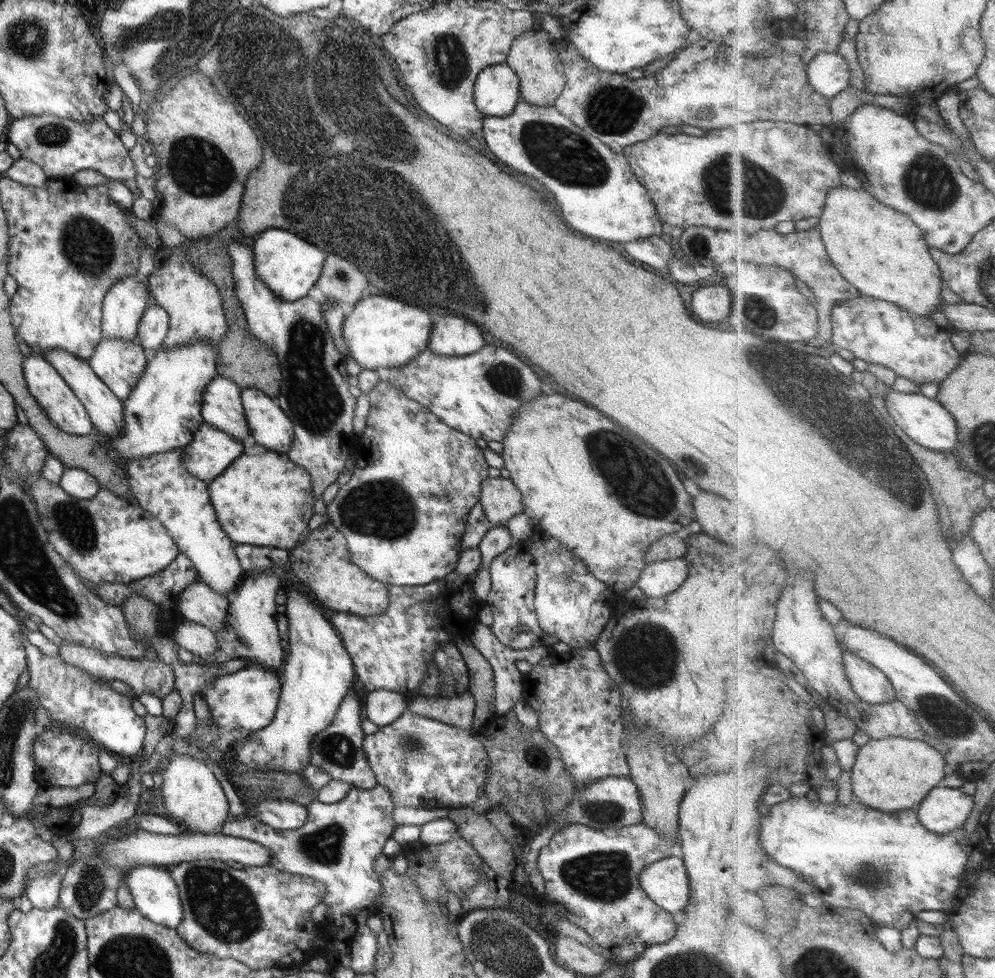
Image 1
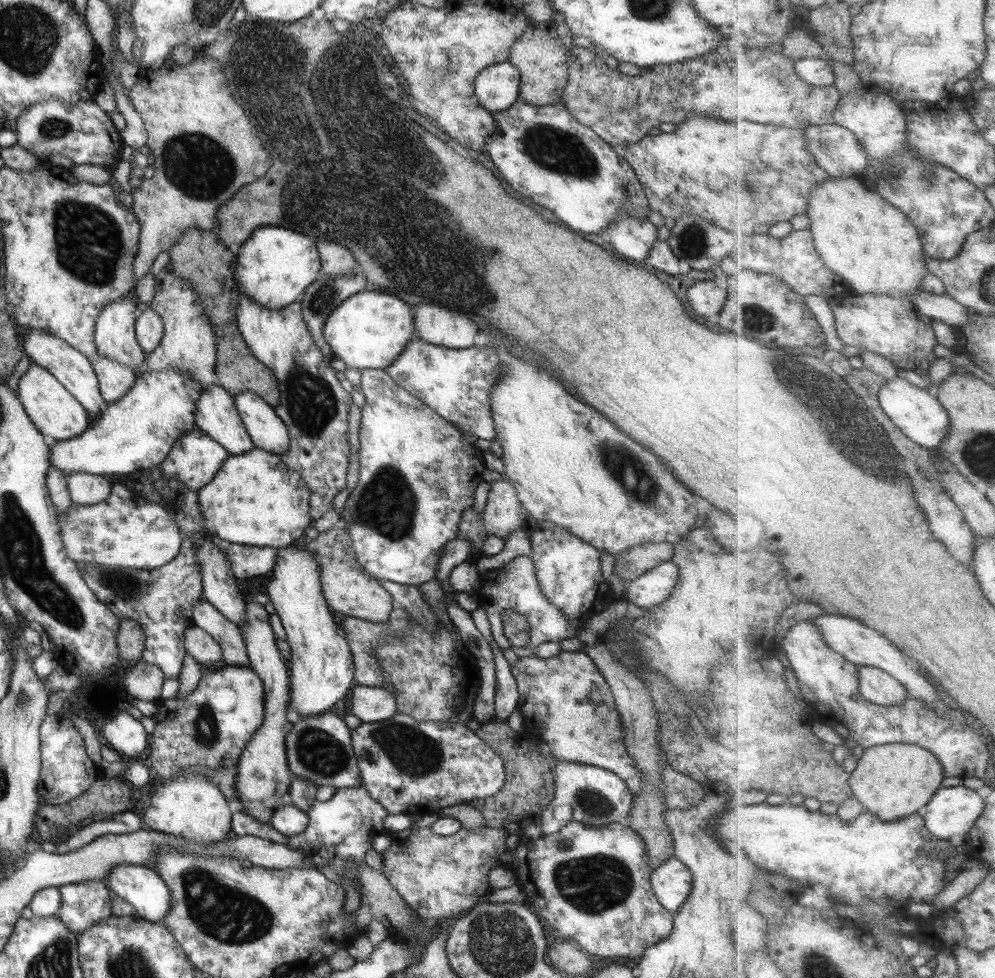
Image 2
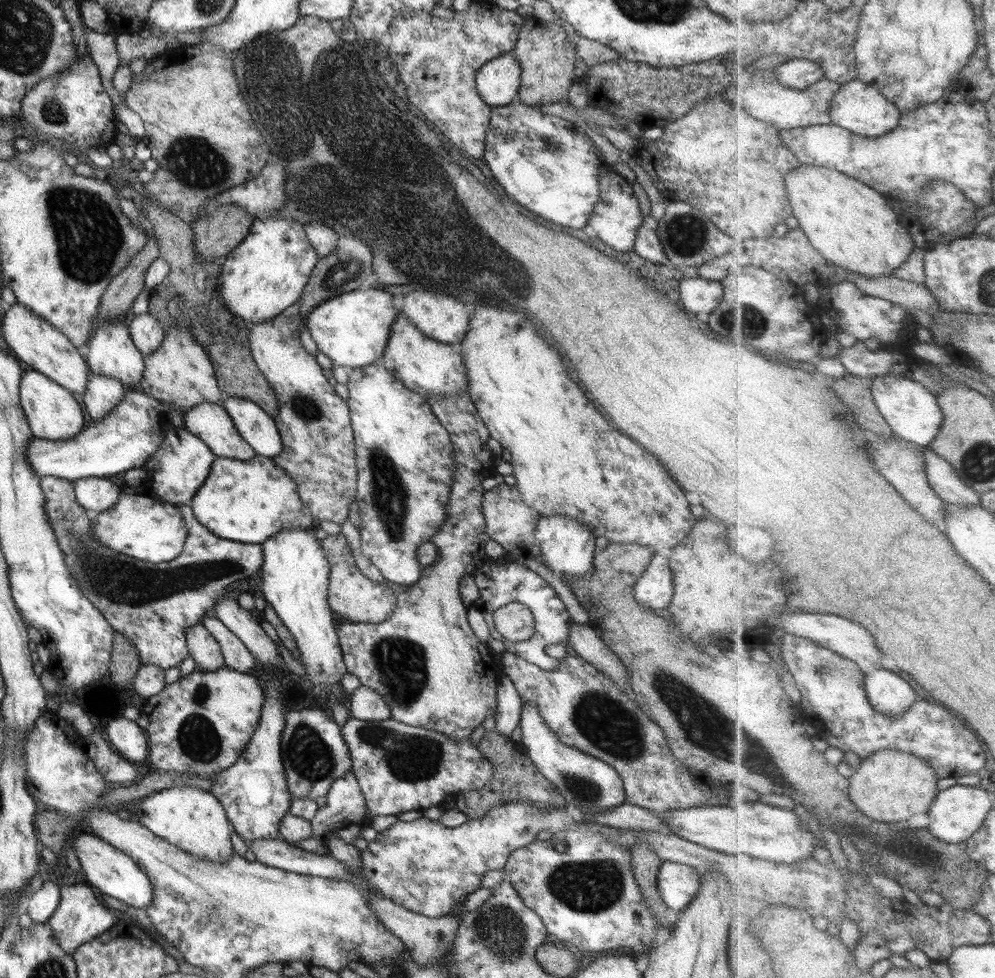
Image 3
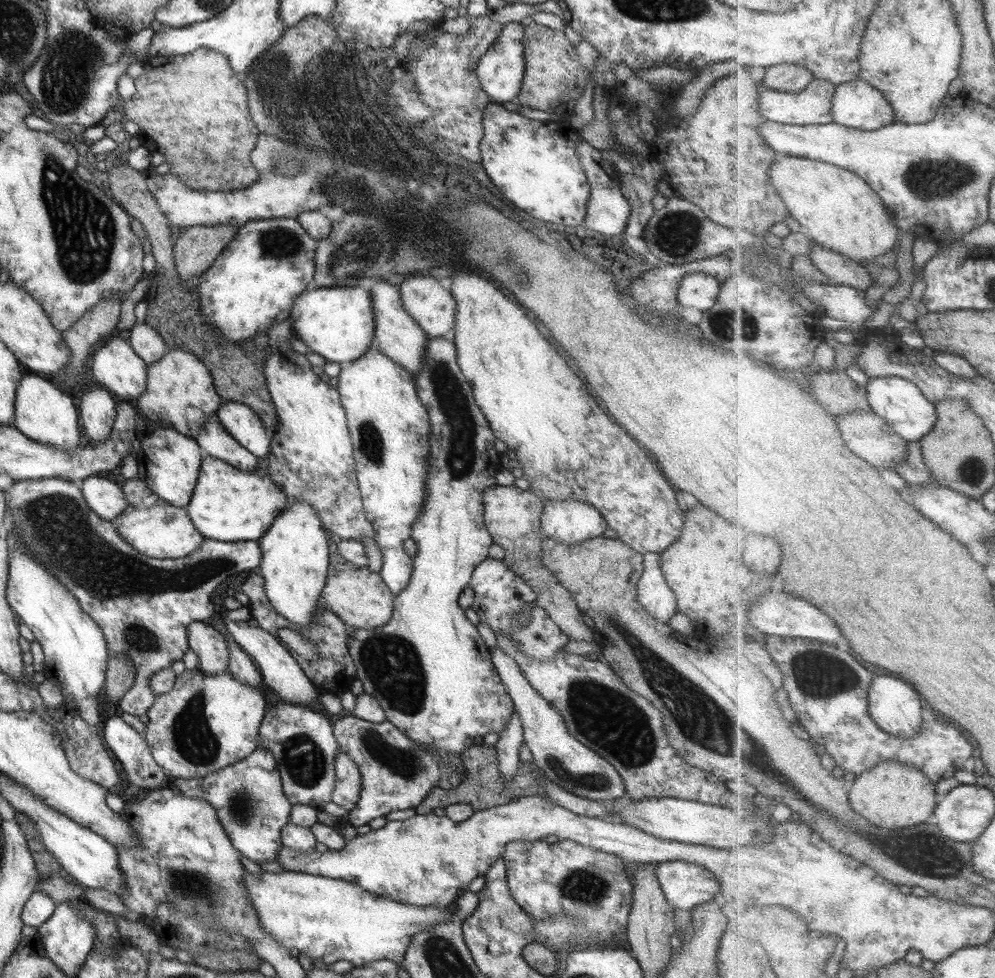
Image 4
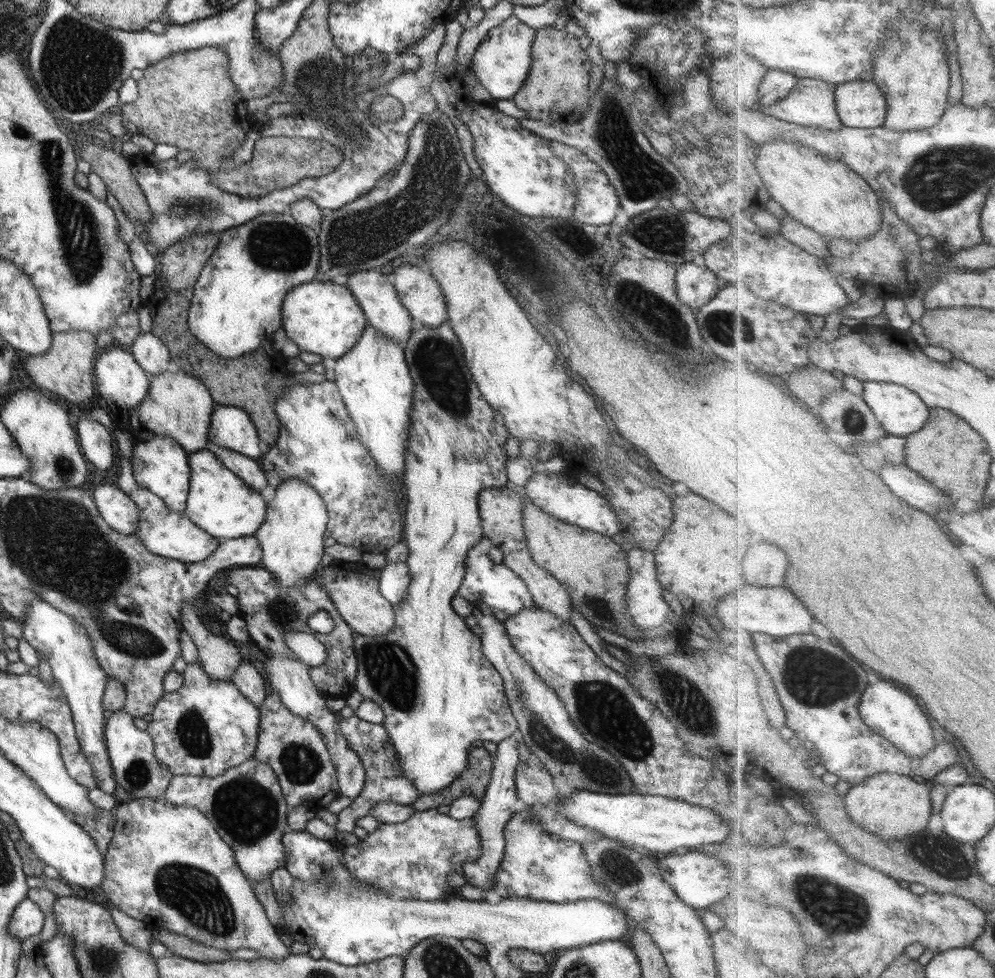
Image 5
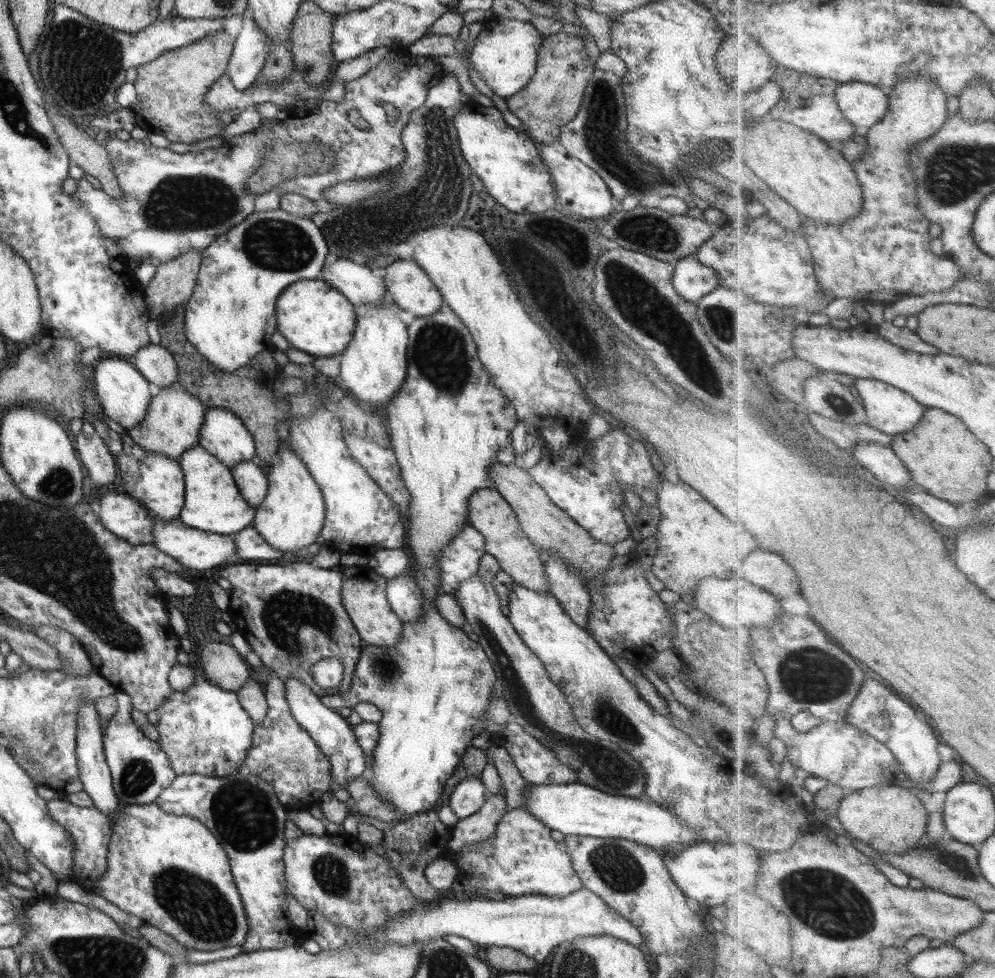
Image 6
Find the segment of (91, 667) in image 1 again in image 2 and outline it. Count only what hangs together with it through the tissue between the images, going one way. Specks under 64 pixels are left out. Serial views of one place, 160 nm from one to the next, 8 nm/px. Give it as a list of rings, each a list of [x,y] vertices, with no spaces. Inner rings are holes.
[[[138,661],[124,668],[124,686],[135,699],[154,701],[160,698],[162,682],[166,679],[161,668]]]

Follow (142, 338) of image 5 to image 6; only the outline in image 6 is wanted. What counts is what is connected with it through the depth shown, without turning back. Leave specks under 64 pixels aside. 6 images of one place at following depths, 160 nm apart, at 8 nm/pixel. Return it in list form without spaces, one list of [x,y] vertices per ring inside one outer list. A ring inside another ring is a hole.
[[[150,343],[129,360],[148,382],[156,384],[159,388],[178,383],[179,368],[174,361],[174,355],[161,344]]]

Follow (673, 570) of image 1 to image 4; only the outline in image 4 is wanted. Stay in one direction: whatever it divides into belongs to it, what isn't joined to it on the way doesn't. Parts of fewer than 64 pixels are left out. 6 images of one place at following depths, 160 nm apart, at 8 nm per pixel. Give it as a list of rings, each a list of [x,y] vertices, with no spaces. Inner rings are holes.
[[[644,553],[643,573],[637,582],[636,600],[658,622],[667,624],[677,613],[674,591],[668,586],[659,565],[658,553]]]

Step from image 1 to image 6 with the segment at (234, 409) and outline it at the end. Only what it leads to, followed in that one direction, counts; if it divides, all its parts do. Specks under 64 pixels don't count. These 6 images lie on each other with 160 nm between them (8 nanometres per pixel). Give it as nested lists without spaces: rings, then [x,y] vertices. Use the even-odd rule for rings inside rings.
[[[254,460],[242,462],[230,469],[240,494],[251,508],[258,508],[265,499],[268,481],[266,472],[256,466]]]

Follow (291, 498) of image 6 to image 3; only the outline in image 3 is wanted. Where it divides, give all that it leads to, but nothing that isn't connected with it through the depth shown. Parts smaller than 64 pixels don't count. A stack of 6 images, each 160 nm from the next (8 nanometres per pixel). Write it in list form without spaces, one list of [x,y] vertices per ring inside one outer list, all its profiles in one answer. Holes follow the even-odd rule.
[[[315,527],[306,530],[304,528],[282,530],[282,532],[274,534],[274,538],[268,538],[266,542],[262,542],[262,592],[265,594],[264,599],[269,602],[269,605],[280,617],[280,620],[292,633],[299,650],[299,655],[303,658],[302,665],[305,667],[306,676],[308,680],[315,684],[312,686],[315,694],[326,694],[326,686],[328,684],[339,683],[344,674],[348,674],[348,671],[346,671],[346,665],[343,661],[337,627],[334,625],[333,610],[327,601],[330,563],[326,558],[322,545],[320,545],[320,541],[314,536],[314,530]]]

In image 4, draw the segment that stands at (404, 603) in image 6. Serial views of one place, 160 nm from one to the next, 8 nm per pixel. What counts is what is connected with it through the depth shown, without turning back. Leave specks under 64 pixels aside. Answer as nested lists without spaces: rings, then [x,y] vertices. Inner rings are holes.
[[[370,347],[361,357],[358,357],[355,361],[341,363],[341,371],[338,377],[338,393],[341,397],[341,404],[343,405],[346,417],[347,426],[349,429],[350,438],[352,440],[353,447],[353,458],[356,466],[354,466],[356,471],[356,476],[358,479],[358,486],[361,492],[363,509],[365,510],[365,515],[367,519],[372,523],[374,528],[374,541],[381,548],[383,554],[383,565],[380,569],[380,576],[382,580],[386,583],[387,588],[390,589],[392,594],[397,595],[402,592],[406,585],[409,583],[411,577],[411,570],[413,569],[413,557],[411,557],[404,549],[403,545],[408,538],[412,536],[412,523],[414,519],[418,516],[421,511],[423,500],[426,496],[425,486],[426,479],[428,478],[428,458],[430,458],[430,417],[428,417],[428,412],[426,407],[422,405],[420,398],[417,396],[415,380],[413,376],[397,362],[394,362],[387,354],[384,354],[381,350],[376,347]]]

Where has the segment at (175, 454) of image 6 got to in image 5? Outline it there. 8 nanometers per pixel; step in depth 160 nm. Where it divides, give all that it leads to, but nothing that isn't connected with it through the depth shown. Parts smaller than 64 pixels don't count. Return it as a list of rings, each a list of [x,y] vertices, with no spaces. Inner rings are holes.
[[[173,365],[162,374],[150,375],[148,396],[136,407],[138,422],[147,433],[170,437],[186,452],[193,453],[208,446],[210,420],[216,402],[205,384]]]

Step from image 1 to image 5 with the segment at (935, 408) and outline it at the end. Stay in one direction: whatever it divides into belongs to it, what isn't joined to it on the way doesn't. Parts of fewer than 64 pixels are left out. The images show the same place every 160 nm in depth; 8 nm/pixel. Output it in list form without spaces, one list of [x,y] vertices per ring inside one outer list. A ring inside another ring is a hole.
[[[865,381],[865,400],[890,435],[910,437],[926,428],[932,408],[908,386]]]

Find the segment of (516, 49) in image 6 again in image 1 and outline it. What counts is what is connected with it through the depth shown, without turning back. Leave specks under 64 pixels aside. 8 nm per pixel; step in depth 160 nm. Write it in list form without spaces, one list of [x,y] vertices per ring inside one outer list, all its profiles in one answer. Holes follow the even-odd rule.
[[[505,63],[488,66],[476,77],[473,99],[485,116],[505,117],[512,114],[519,95],[518,75]]]

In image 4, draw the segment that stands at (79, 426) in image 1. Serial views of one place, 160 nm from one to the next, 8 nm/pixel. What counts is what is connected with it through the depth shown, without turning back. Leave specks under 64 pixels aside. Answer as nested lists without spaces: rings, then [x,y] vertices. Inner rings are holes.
[[[40,374],[24,375],[18,383],[14,402],[14,427],[30,441],[57,450],[77,450],[84,434],[78,426],[78,410],[67,390]]]

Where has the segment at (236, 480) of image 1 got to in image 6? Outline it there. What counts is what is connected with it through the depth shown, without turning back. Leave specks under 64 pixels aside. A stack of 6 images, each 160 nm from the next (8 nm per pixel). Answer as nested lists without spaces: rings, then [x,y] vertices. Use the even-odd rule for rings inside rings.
[[[196,445],[182,454],[178,465],[184,474],[185,482],[185,501],[179,519],[186,526],[224,536],[233,536],[240,530],[253,526],[256,508],[247,504],[231,470],[222,465],[218,458]]]

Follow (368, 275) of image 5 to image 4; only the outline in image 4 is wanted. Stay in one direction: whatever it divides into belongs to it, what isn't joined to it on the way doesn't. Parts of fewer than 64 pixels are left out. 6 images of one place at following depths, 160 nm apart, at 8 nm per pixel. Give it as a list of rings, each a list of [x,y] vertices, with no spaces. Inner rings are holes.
[[[377,279],[370,288],[369,293],[375,322],[371,346],[387,354],[394,362],[403,366],[414,376],[422,366],[425,357],[425,346],[429,336],[404,308],[396,286]]]

